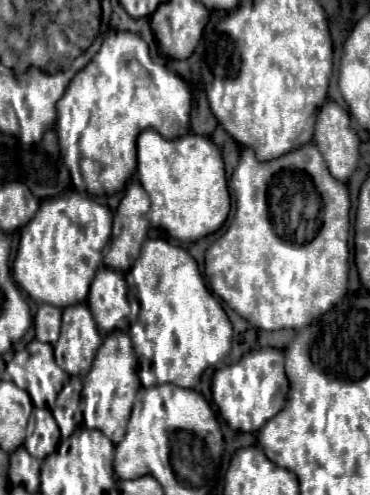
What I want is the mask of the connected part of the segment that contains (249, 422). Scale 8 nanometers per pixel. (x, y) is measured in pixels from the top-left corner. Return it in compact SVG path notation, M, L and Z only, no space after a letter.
M260 348L242 356L240 362L220 368L212 378L212 396L232 430L256 432L272 416L276 416L286 400L288 380L284 374L284 352L276 348Z

